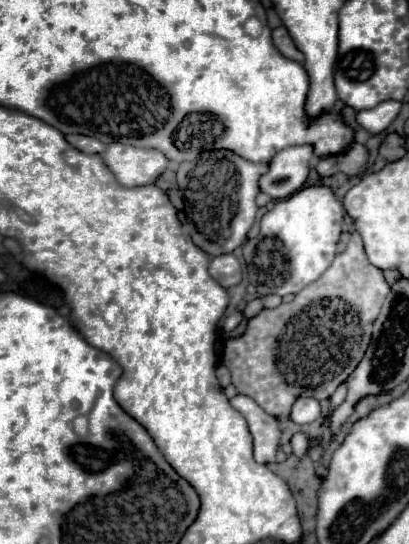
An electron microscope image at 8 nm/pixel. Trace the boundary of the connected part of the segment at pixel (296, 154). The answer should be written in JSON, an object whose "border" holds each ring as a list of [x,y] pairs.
{"border":[[[312,145],[288,147],[272,157],[270,171],[262,175],[260,189],[272,199],[282,201],[300,191],[308,179],[310,165],[316,161]]]}

